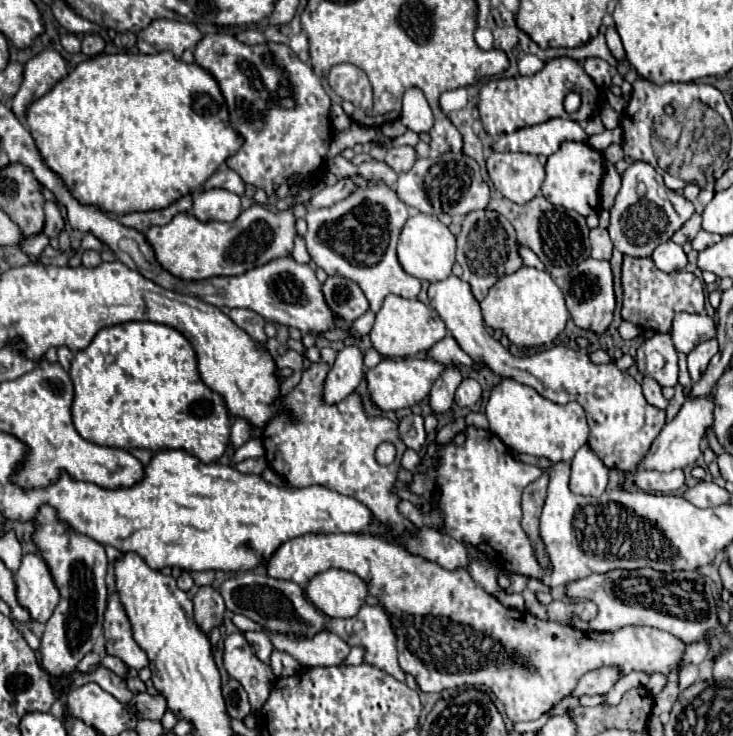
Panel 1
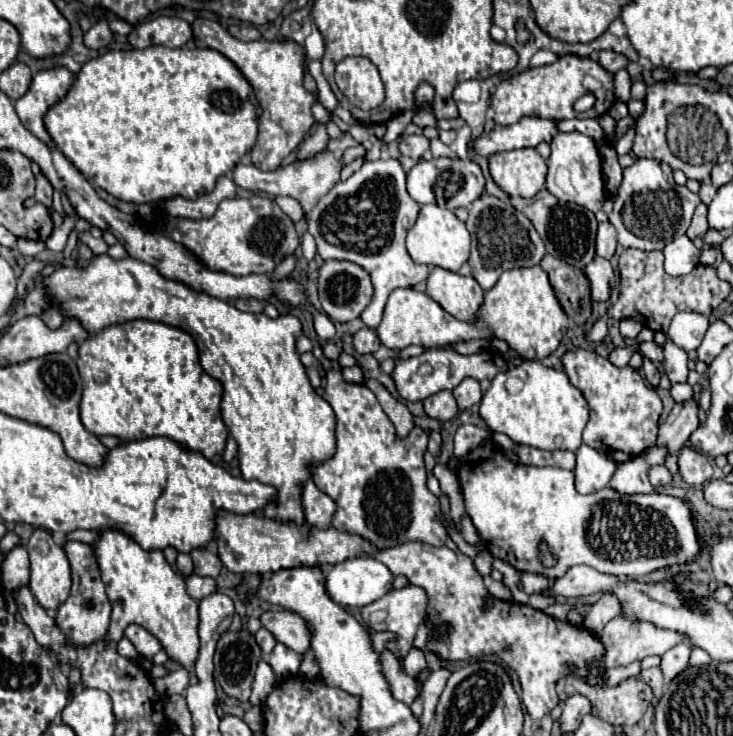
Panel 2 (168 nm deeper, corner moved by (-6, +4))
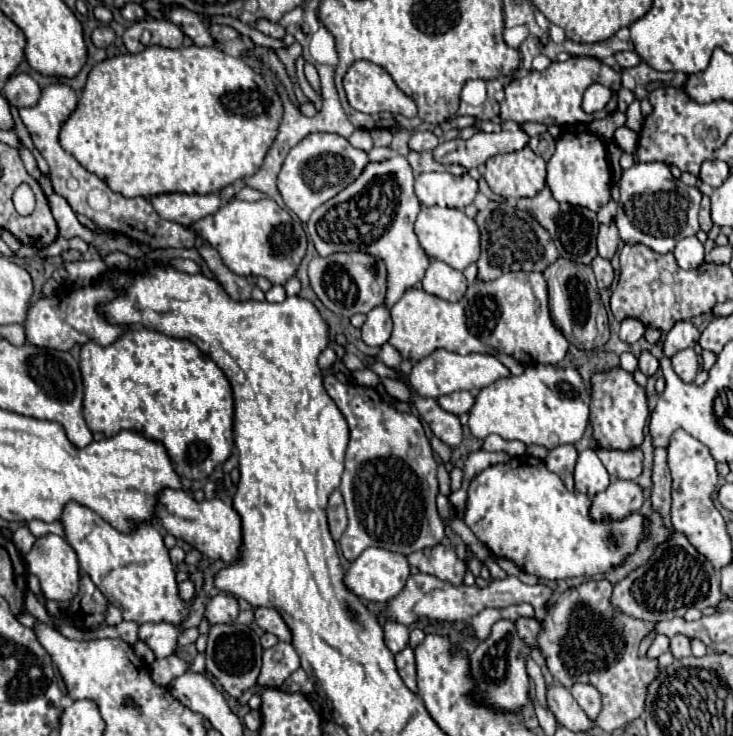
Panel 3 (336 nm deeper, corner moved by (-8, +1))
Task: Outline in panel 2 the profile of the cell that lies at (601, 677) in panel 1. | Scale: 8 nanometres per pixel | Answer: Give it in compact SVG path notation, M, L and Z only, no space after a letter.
M616 616L612 618L598 634L596 634L604 648L606 648L606 654L604 654L604 668L614 668L614 666L626 666L634 660L642 660L646 656L662 656L668 648L680 644L680 642L688 642L688 638L682 634L682 632L676 632L676 630L668 630L668 628L658 628L654 626L652 622L644 622L644 620L632 620L632 618L626 618L626 616Z

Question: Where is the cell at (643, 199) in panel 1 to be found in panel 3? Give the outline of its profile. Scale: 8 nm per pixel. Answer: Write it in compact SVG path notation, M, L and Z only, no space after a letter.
M634 163L622 171L620 205L616 213L616 227L624 243L642 243L656 253L670 253L678 239L698 233L698 211L702 193L698 187L688 187L674 179L664 163Z

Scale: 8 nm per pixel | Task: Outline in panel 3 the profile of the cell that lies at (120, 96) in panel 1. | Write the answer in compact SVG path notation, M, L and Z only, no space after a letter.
M160 45L146 47L142 53L126 53L112 59L104 59L102 63L96 63L92 71L88 73L88 81L82 89L78 107L72 111L72 115L64 121L60 129L60 145L64 151L68 151L86 171L98 175L114 193L130 197L154 197L164 193L216 193L224 189L226 185L232 185L238 179L244 179L252 175L264 161L264 155L268 153L268 147L272 145L278 123L282 119L282 103L278 93L270 93L264 79L254 73L244 59L230 57L220 49L214 47L180 47L180 49L164 49Z

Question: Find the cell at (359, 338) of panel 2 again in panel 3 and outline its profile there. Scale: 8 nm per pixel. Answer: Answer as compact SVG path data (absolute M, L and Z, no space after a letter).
M378 305L368 313L366 323L362 325L362 341L370 347L382 347L390 339L390 331L390 311L384 305Z

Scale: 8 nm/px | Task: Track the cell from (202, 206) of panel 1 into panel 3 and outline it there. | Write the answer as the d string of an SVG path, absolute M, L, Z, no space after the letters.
M164 193L150 197L150 203L154 205L156 213L164 219L170 219L174 223L192 225L200 217L212 215L220 209L222 199L218 193L210 195L186 195L186 193Z

